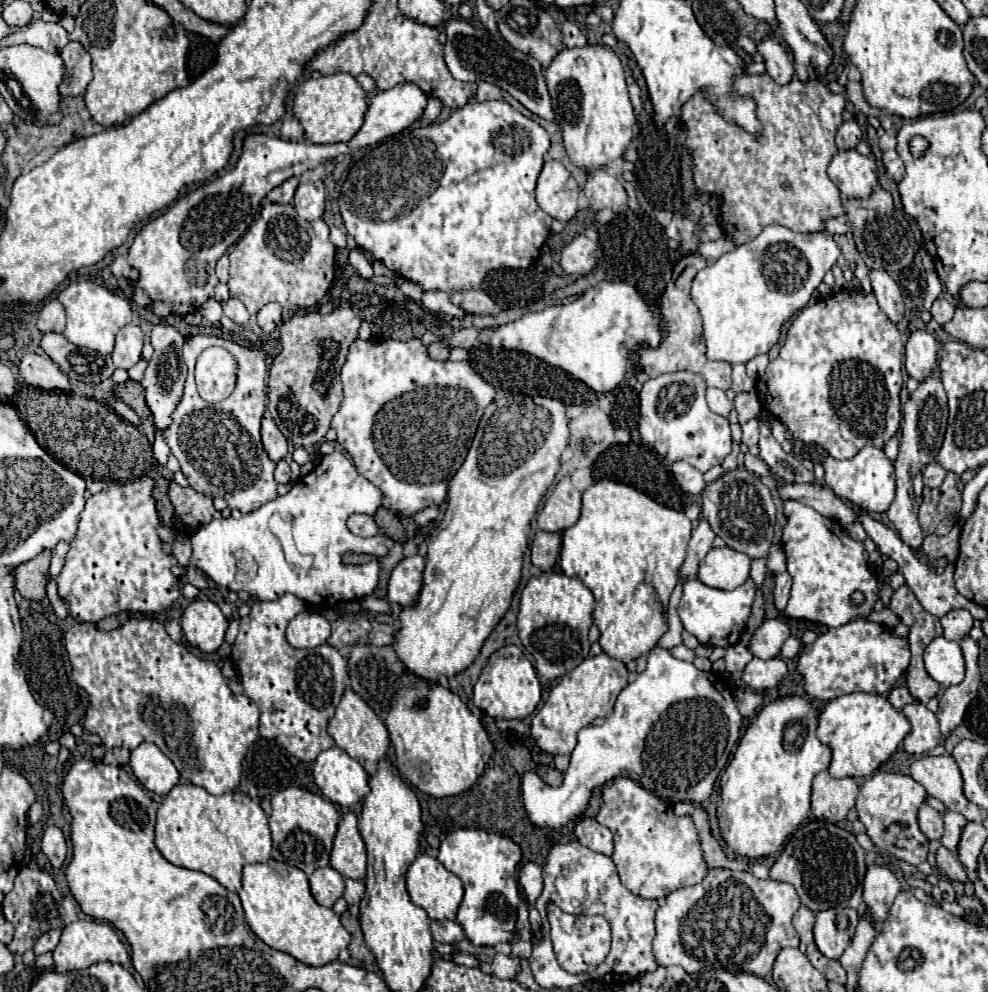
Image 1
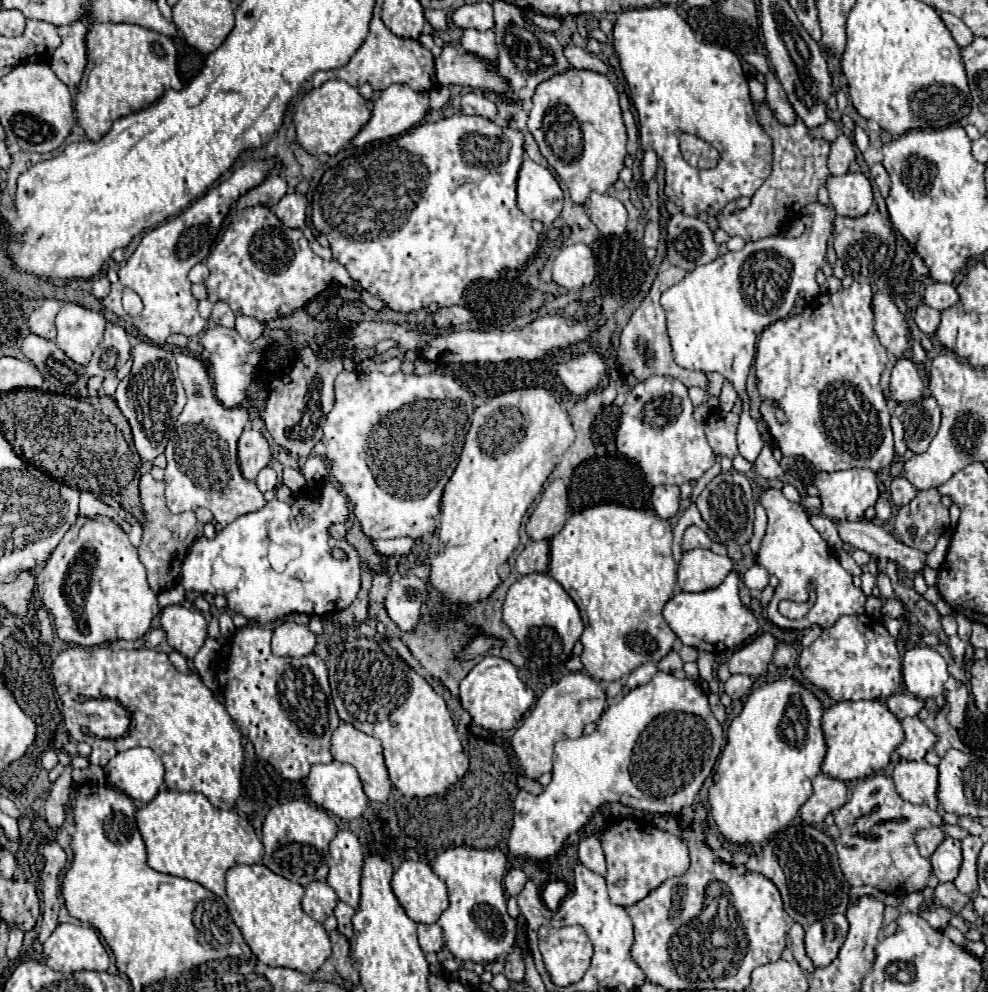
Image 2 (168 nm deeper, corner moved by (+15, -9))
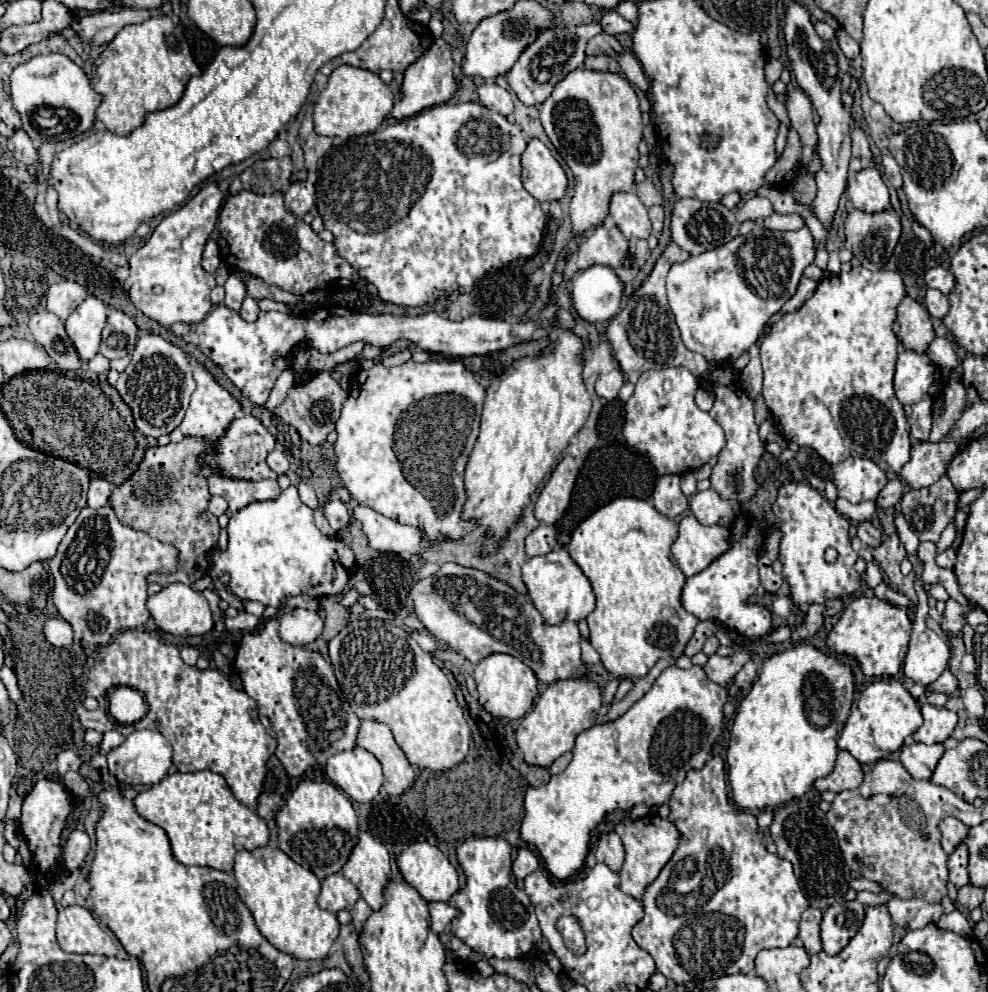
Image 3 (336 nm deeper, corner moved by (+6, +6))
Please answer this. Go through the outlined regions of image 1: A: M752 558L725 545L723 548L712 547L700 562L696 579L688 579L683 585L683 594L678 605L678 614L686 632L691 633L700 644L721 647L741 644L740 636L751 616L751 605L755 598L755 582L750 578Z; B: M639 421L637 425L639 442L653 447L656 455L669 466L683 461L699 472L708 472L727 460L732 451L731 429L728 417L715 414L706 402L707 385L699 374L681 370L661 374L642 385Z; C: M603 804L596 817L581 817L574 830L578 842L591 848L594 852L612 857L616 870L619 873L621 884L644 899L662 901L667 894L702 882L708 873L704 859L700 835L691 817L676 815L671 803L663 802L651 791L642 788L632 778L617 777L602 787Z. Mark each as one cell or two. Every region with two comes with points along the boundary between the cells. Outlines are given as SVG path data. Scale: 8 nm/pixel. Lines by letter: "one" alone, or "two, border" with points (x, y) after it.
A: two, border (749, 577), (732, 589), (711, 587), (696, 579)
B: one
C: two, border (596, 817), (613, 836), (612, 856)

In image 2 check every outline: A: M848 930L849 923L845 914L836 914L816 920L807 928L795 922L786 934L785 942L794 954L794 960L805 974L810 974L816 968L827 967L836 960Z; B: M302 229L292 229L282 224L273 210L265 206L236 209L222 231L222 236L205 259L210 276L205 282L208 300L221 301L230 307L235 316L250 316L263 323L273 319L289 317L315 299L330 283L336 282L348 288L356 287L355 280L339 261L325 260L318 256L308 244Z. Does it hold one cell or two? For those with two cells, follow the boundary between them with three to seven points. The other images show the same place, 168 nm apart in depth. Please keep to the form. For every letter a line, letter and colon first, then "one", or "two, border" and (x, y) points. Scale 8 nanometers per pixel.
A: two, border (805, 928), (804, 949), (816, 967)
B: one

